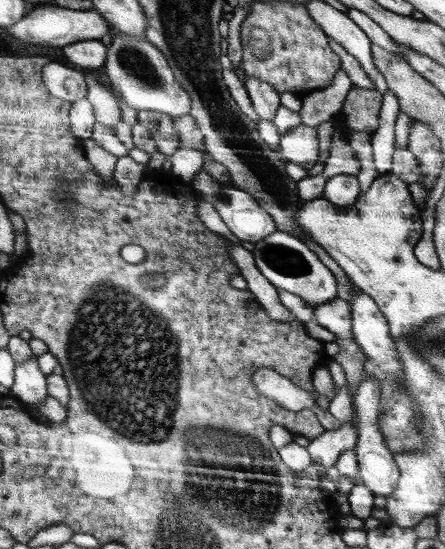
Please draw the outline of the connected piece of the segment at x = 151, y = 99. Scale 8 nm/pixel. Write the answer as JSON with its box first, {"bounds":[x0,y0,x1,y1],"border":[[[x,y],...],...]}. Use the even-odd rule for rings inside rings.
{"bounds":[102,33,192,117],"border":[[[123,33],[113,38],[102,72],[109,77],[110,85],[120,98],[135,110],[154,110],[172,117],[189,115],[192,110],[190,93],[175,78],[173,68],[161,50],[146,39],[139,40]]]}

